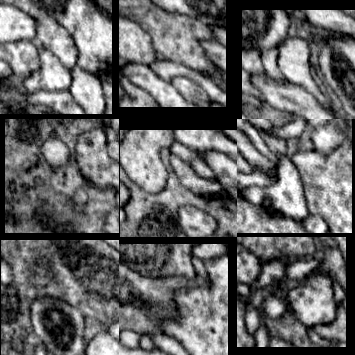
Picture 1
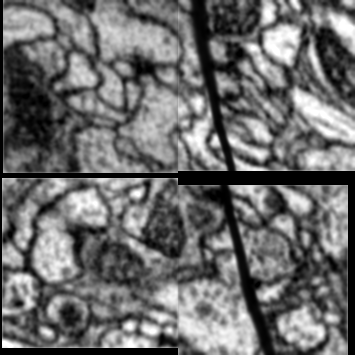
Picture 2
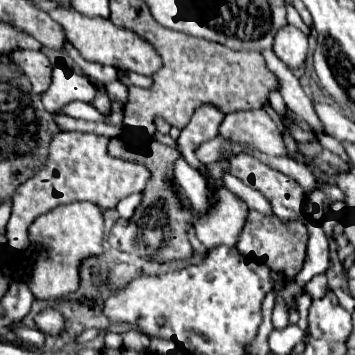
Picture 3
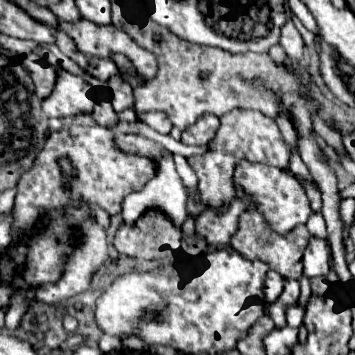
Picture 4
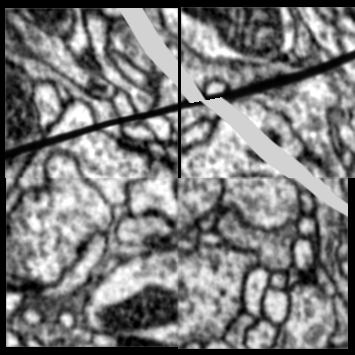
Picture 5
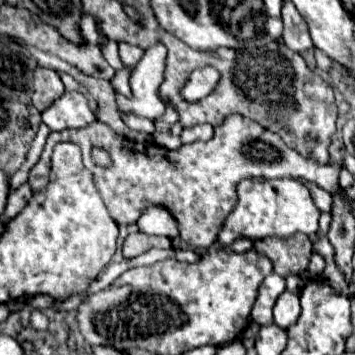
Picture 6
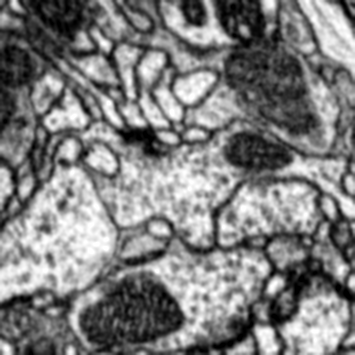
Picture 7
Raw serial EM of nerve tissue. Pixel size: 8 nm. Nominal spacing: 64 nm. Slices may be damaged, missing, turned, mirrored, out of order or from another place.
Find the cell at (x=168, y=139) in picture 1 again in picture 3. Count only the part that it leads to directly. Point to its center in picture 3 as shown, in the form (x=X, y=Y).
(x=196, y=72)

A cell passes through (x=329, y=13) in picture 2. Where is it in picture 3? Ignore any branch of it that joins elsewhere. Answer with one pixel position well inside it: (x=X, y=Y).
(x=347, y=66)

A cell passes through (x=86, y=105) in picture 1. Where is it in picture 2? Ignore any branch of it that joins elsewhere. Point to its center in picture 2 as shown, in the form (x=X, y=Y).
(x=112, y=89)

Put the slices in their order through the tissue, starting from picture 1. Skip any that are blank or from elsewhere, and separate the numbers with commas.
1, 2, 3, 4, 5, 6, 7

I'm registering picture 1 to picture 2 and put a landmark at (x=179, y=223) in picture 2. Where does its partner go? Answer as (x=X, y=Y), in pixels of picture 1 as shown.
(x=173, y=230)

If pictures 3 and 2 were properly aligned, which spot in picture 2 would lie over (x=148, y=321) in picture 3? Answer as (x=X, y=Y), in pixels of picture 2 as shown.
(x=161, y=310)

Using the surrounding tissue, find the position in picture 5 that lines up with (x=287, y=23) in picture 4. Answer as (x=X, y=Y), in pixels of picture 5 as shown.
(x=298, y=35)

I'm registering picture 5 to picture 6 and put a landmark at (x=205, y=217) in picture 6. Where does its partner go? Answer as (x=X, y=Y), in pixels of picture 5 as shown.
(x=189, y=206)

